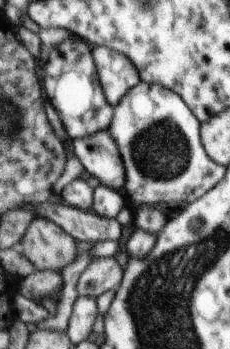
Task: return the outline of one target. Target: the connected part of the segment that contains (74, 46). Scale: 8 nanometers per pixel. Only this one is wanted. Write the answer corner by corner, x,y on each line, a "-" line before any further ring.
71,36
63,44
51,50
49,60
43,67
45,98
48,98
57,110
71,140
108,130
114,116
114,107
105,100
103,88
99,84
99,76
90,48
91,46
85,41

